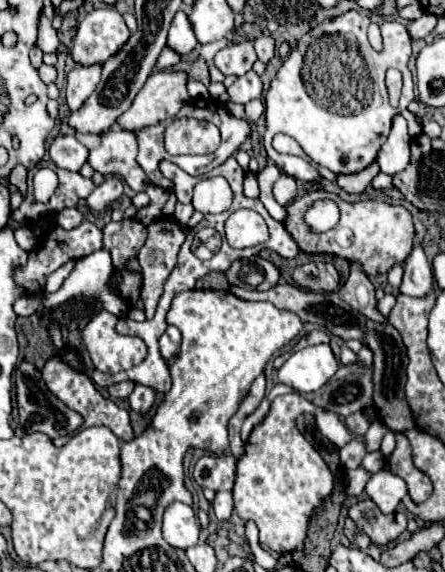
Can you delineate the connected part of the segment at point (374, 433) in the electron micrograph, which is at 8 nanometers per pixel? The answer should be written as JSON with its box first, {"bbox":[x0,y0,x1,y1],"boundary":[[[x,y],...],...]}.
{"bbox":[365,420,388,452],"boundary":[[[376,420],[370,425],[368,431],[365,434],[367,452],[380,449],[381,440],[388,430],[388,427],[385,424],[382,424],[380,420]]]}

